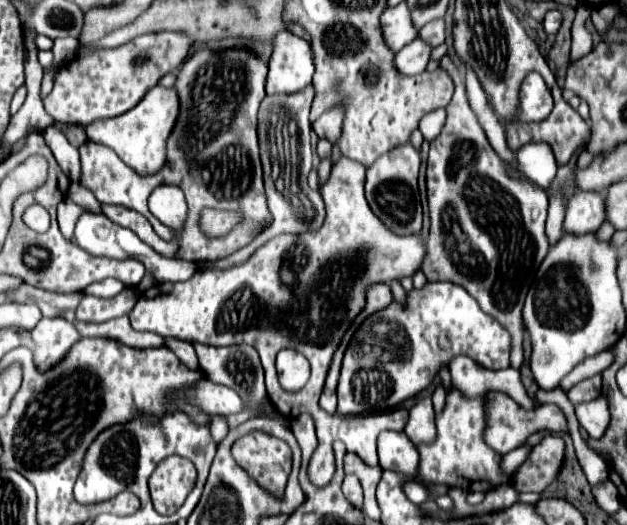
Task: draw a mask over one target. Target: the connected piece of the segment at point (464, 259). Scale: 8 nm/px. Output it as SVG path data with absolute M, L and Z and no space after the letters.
M445 55L441 67L451 75L454 93L447 105L447 123L439 137L431 141L429 163L427 163L427 195L429 195L429 213L431 213L431 233L427 239L427 257L421 271L427 281L451 281L465 287L481 305L485 313L495 317L513 337L511 347L511 367L521 367L523 363L523 303L525 295L535 279L535 271L543 257L549 251L549 239L545 233L547 217L547 191L533 185L527 179L513 179L507 175L507 169L499 155L489 145L485 131L469 105L465 81L455 67L453 59Z

